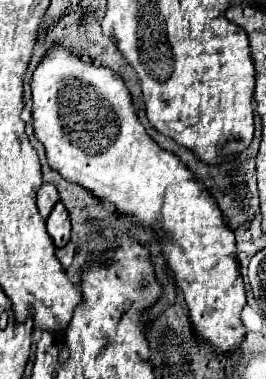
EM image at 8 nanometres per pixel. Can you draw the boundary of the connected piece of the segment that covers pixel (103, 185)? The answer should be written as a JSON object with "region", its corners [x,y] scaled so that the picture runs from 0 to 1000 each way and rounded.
{"region":[[[199,116],[184,121],[169,153],[154,158],[154,169],[132,179],[124,201],[117,201],[117,264],[124,264],[124,290],[117,290],[117,306],[124,306],[124,354],[132,364],[169,385],[169,401],[177,401],[177,427],[199,449],[214,449],[244,475],[259,480],[289,480],[305,491],[320,491],[335,507],[350,507],[365,522],[380,528],[402,528],[417,533],[447,559],[462,565],[500,565],[523,575],[530,591],[545,596],[568,596],[575,607],[613,607],[620,612],[620,633],[613,633],[613,665],[635,686],[635,702],[643,712],[658,718],[658,739],[665,739],[665,760],[680,765],[695,797],[703,797],[703,813],[711,813],[711,844],[726,855],[726,871],[733,881],[756,892],[756,897],[778,897],[778,908],[793,908],[801,929],[808,934],[846,934],[846,929],[876,929],[891,918],[906,918],[914,897],[921,897],[921,860],[906,850],[906,818],[914,807],[929,802],[929,781],[921,781],[921,755],[914,755],[914,734],[906,734],[906,718],[898,718],[898,691],[883,681],[883,623],[876,623],[876,607],[846,591],[838,580],[838,565],[831,554],[816,549],[816,533],[801,528],[801,517],[786,512],[786,501],[733,475],[726,454],[643,401],[613,396],[560,354],[553,343],[538,338],[538,327],[523,322],[515,311],[515,296],[500,285],[500,269],[492,269],[492,248],[462,216],[462,206],[425,190],[410,174],[380,174],[380,169],[357,169],[357,164],[327,164],[312,148],[289,148],[282,137],[267,137],[259,127],[244,127],[237,116]]]}

